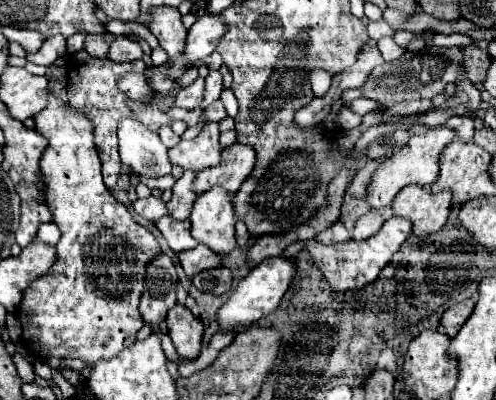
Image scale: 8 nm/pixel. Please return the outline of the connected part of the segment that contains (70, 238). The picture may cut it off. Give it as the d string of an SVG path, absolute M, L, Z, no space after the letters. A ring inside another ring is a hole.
M51 88L45 90L45 98L47 98L45 110L37 112L37 114L33 116L33 120L35 120L35 130L37 130L41 136L45 136L45 138L49 140L49 146L45 148L45 152L43 152L43 156L41 156L41 160L39 160L39 168L41 168L43 182L45 182L45 204L47 204L47 208L49 208L51 214L53 214L53 222L55 222L55 224L59 226L59 230L61 230L61 240L59 240L57 246L55 246L57 258L55 258L55 264L51 266L51 270L49 270L45 276L39 276L37 280L33 280L33 282L29 284L29 288L23 292L21 310L19 310L17 316L19 316L21 326L23 326L23 336L21 336L21 338L23 338L25 346L27 346L37 358L51 358L51 356L53 356L53 358L79 358L79 360L83 360L83 362L93 364L93 362L97 362L99 358L111 358L111 356L119 354L119 350L131 346L131 344L137 340L137 338L135 338L135 336L137 336L137 330L145 324L143 318L141 318L141 314L139 314L139 294L143 292L145 264L147 264L147 260L155 258L155 254L159 254L161 248L159 248L159 242L155 240L155 236L153 236L145 226L137 224L137 222L133 220L133 216L131 216L131 210L129 210L125 204L117 202L115 196L113 196L113 194L107 190L107 186L103 184L101 160L99 160L99 152L97 152L97 148L95 148L95 136L93 136L91 120L89 120L83 112L77 112L75 108L71 108L67 102L59 100L57 94L55 94Z

